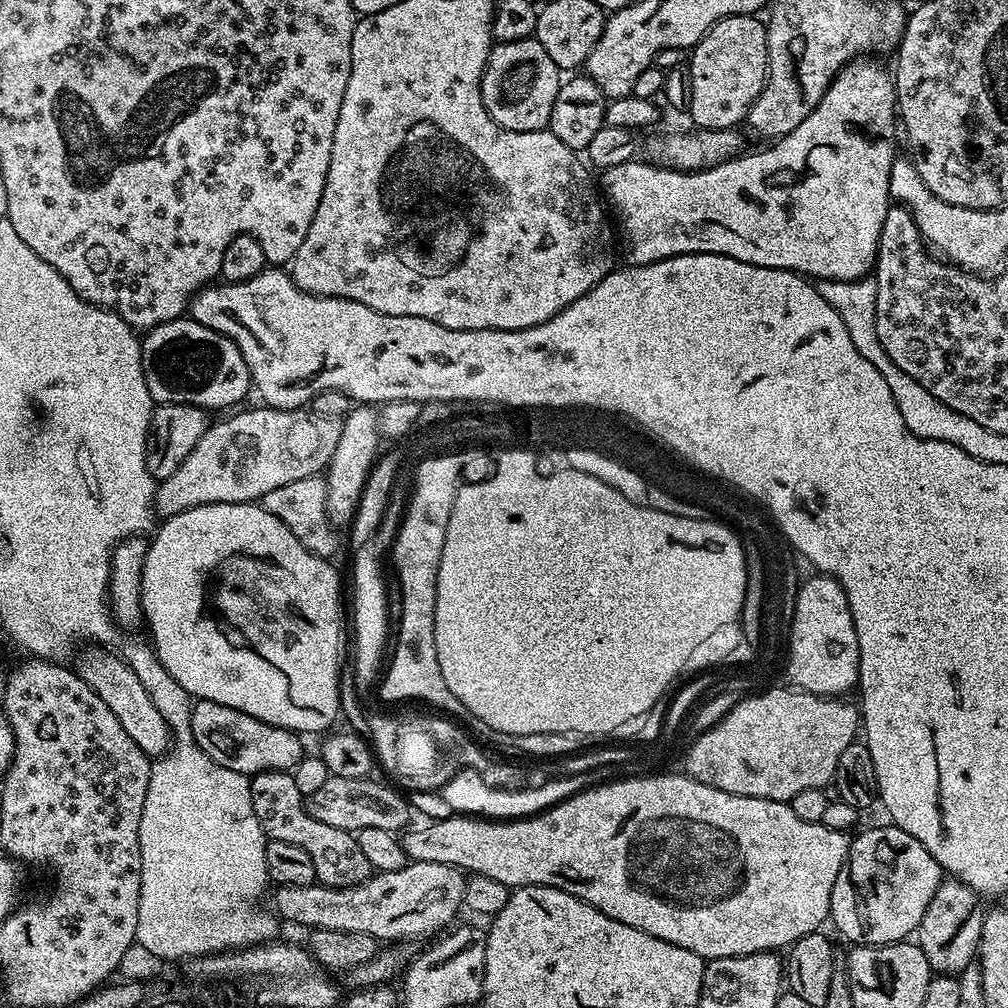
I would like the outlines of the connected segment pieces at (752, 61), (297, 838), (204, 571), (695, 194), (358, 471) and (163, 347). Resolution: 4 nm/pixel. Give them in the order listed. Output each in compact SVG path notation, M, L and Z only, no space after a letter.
M755 15L727 16L690 52L692 93L687 111L696 128L736 128L747 117L768 77L768 29Z
M291 771L256 773L250 780L250 798L265 837L302 846L314 864L319 883L328 888L349 888L373 875L374 870L370 862L366 862L353 833L338 826L326 826L326 822L318 822L318 818L308 813L306 798L298 790Z
M256 502L194 506L182 514L167 517L161 524L164 525L161 528L159 525L151 537L148 554L144 559L140 605L144 611L146 628L148 624L152 631L150 647L166 674L170 674L170 678L174 678L174 682L182 686L189 697L242 710L270 726L285 728L297 734L323 733L331 729L331 724L336 720L336 711L340 708L340 647L344 644L344 620L346 624L345 609L344 612L340 609L340 576L332 562L306 550L306 546L302 546L302 542L290 534L290 530L278 517Z
M857 58L835 76L814 111L805 118L790 134L779 137L773 148L764 148L761 152L749 151L732 160L716 164L712 168L702 168L698 172L678 172L671 168L662 168L651 162L639 164L636 158L628 160L622 166L610 166L603 169L604 192L608 195L607 203L612 203L618 232L624 235L624 248L628 251L629 265L649 264L665 260L671 256L680 256L683 252L709 252L722 254L734 258L738 262L750 262L754 266L767 268L786 268L790 272L799 272L805 278L822 280L859 280L867 277L873 271L876 259L878 238L882 234L882 222L886 222L886 214L890 207L890 174L892 162L897 159L896 132L898 136L898 109L896 107L896 93L894 80L880 64L875 64L872 58Z
M356 406L351 409L342 420L338 447L334 450L334 458L330 458L323 477L326 486L326 506L328 519L337 529L344 530L349 527L355 518L356 507L359 505L360 495L364 484L368 480L369 472L376 464L378 451L376 447L382 444L380 435L378 412L372 406Z
M181 318L147 329L146 335L140 341L140 353L146 390L150 390L156 404L189 404L205 410L232 410L245 403L243 400L247 398L248 392L250 396L252 376L248 373L246 358L242 358L242 350L238 350L238 346L234 346L230 338L218 334L212 328L202 326L197 320Z

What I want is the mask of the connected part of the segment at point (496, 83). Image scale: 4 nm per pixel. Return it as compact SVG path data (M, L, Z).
M534 38L518 42L493 43L488 55L488 65L484 67L480 93L482 102L498 122L506 130L515 132L543 132L548 128L550 112L562 83L562 70L542 50L542 46Z

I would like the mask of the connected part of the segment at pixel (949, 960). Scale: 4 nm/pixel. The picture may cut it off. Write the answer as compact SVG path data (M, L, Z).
M955 878L941 879L940 885L934 890L914 933L915 943L919 944L922 954L926 954L926 962L933 973L959 974L977 959L984 917L980 914L972 916L976 903L976 893Z

